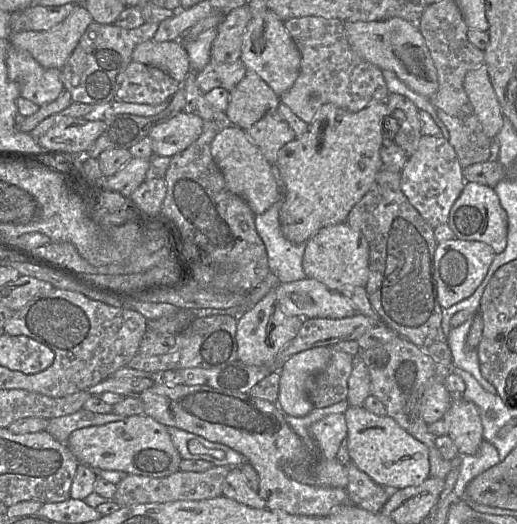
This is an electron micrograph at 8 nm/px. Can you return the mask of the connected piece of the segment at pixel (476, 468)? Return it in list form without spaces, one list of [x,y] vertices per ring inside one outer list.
[[[483,440],[478,450],[471,455],[462,455],[459,475],[454,485],[456,499],[464,498],[467,485],[477,476],[500,462],[497,449]]]

